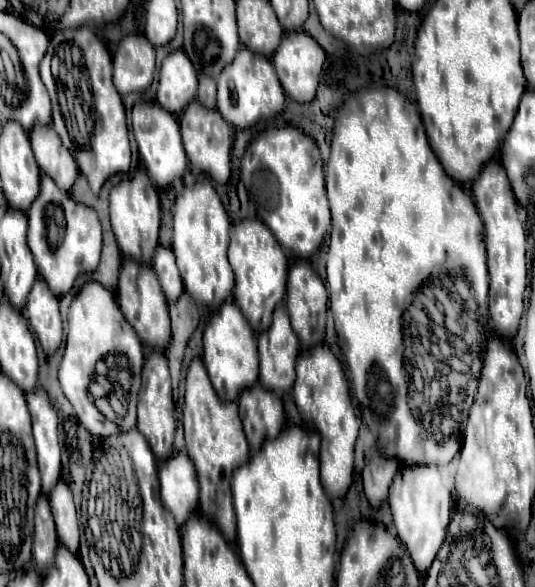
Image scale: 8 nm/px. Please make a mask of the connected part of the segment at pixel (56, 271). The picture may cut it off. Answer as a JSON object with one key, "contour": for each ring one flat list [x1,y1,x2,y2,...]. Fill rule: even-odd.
{"contour":[[42,177,40,197,28,211,28,247,34,255,40,277,56,297,62,297,72,289,78,275,92,273,96,269,102,249,100,221,92,209,74,203,68,193,56,189,48,177]]}

